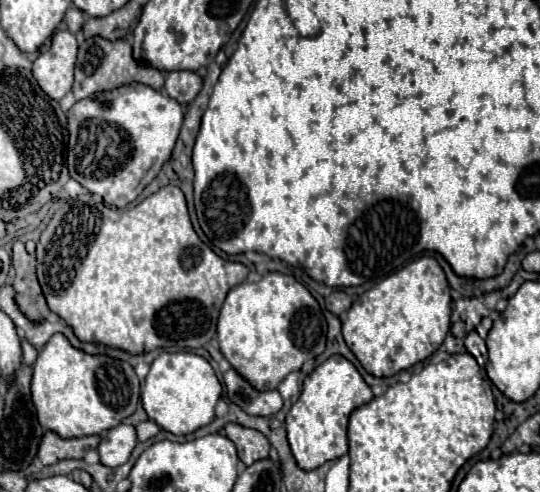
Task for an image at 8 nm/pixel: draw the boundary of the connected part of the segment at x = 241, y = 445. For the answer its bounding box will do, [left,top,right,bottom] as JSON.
[224,424,270,466]

